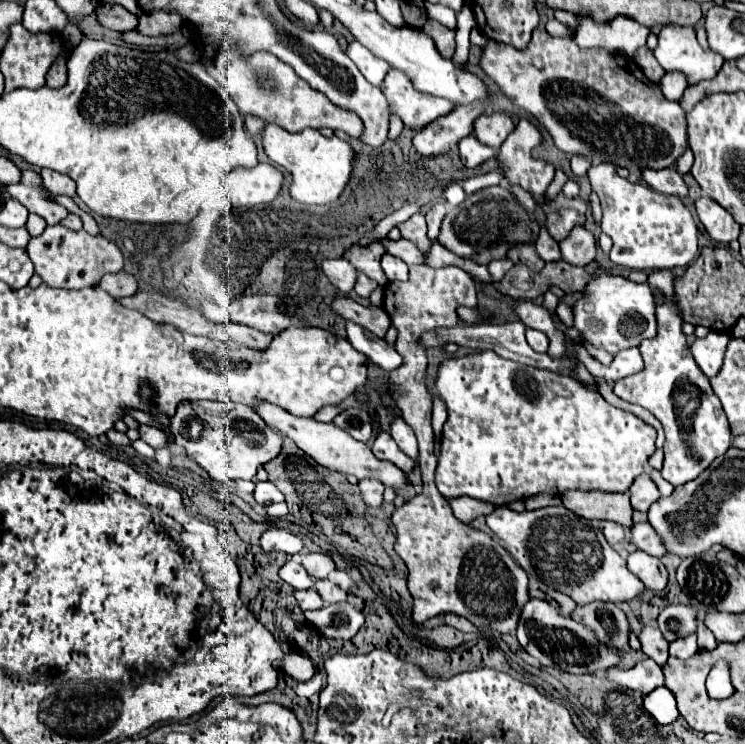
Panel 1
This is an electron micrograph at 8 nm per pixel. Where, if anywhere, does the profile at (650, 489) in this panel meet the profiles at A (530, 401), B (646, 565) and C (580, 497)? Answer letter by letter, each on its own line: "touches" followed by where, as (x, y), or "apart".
A: touches (634, 479)
B: apart
C: touches (630, 502)

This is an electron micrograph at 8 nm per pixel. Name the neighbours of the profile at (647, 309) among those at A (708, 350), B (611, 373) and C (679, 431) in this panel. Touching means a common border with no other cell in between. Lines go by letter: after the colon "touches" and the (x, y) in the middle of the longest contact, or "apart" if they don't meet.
A: apart
B: touches (625, 348)
C: touches (656, 324)

